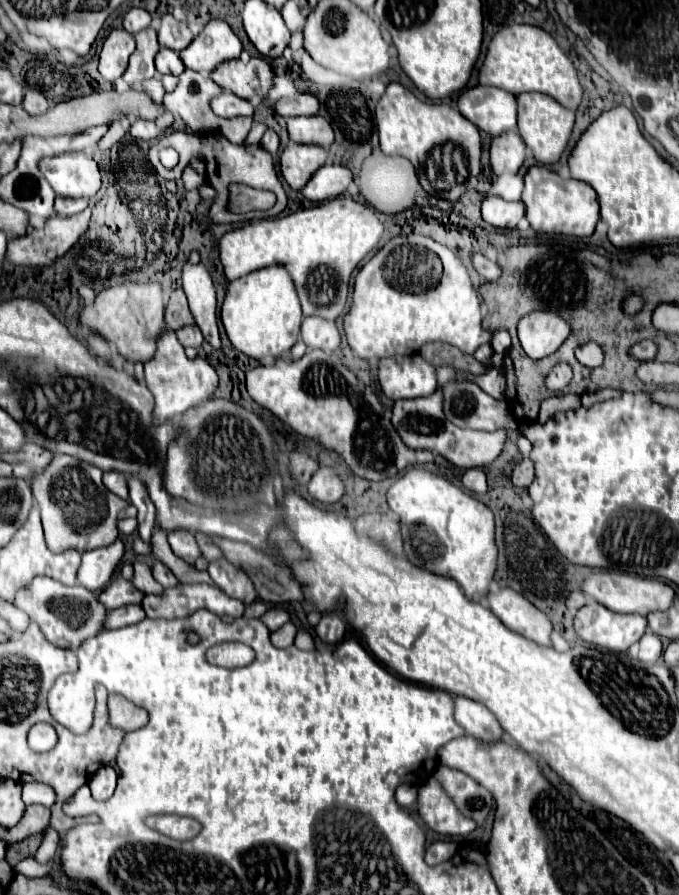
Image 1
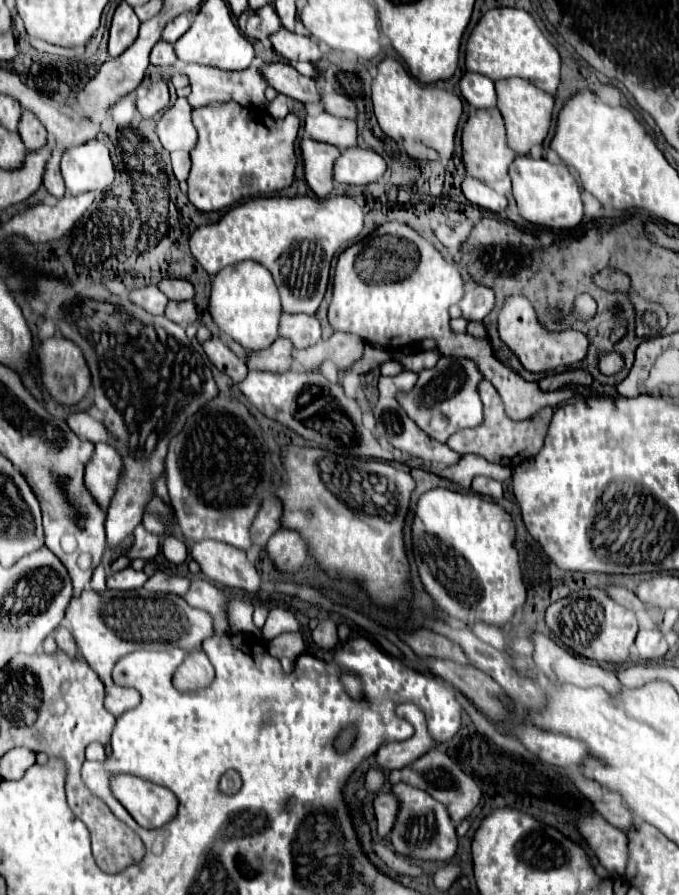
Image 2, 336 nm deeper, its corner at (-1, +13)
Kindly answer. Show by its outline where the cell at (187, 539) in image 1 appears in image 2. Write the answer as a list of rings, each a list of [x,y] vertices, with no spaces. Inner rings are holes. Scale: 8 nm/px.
[[[205,539],[191,547],[191,557],[199,563],[201,573],[215,583],[229,589],[243,589],[245,593],[257,593],[261,589],[261,577],[255,565],[237,547]]]

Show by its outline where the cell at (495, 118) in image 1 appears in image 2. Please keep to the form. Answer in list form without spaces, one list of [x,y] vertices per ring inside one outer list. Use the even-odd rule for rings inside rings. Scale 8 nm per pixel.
[[[465,73],[461,77],[459,87],[471,107],[489,109],[489,107],[495,107],[495,103],[497,103],[493,81],[481,73]]]

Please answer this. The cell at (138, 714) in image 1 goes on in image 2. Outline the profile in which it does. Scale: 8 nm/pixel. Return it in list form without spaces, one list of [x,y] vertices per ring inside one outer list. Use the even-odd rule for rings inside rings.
[[[85,589],[81,597],[71,599],[65,619],[71,623],[73,637],[85,661],[95,669],[99,679],[105,685],[107,697],[105,707],[115,717],[121,717],[127,709],[139,705],[141,697],[135,689],[121,689],[111,679],[111,669],[119,657],[133,653],[135,649],[173,649],[173,647],[193,647],[199,649],[199,643],[213,635],[213,619],[201,609],[189,607],[179,595],[173,593],[149,593],[145,589],[133,591],[113,591],[95,593]]]

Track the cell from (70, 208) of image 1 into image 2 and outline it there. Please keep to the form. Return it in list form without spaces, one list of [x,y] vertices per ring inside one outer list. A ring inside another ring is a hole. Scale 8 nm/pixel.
[[[55,145],[55,149],[51,149],[51,161],[47,161],[47,169],[45,169],[45,175],[43,175],[43,185],[53,197],[63,197],[65,195],[63,177],[59,173],[61,155],[63,155],[63,149]]]

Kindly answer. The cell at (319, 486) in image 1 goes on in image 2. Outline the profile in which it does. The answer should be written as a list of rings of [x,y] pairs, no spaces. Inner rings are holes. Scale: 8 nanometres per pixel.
[[[279,529],[265,547],[275,569],[281,573],[297,573],[307,557],[307,545],[295,531]]]

